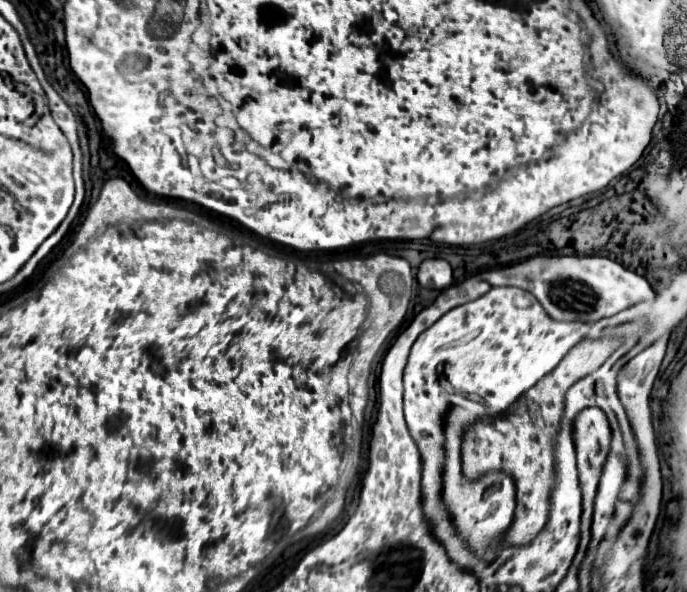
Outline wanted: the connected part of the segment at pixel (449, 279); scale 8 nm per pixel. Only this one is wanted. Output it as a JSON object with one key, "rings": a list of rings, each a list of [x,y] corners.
{"rings":[[[425,260],[419,266],[417,280],[423,288],[445,290],[453,284],[453,272],[451,272],[449,262],[445,260]]]}

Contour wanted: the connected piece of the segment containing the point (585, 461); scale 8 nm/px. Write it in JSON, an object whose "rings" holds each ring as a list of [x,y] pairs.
{"rings":[[[585,408],[573,420],[573,442],[577,452],[579,486],[583,494],[583,506],[593,514],[593,498],[597,492],[601,466],[605,462],[611,430],[607,416],[599,408]]]}

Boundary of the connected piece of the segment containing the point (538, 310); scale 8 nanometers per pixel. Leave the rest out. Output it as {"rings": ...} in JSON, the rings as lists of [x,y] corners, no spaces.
{"rings":[[[493,288],[473,302],[449,310],[415,340],[413,348],[433,348],[431,356],[439,364],[439,374],[451,388],[447,406],[453,406],[453,396],[483,398],[489,412],[499,416],[525,390],[553,372],[573,346],[589,338],[591,330],[593,324],[551,320],[537,298],[521,288]]]}

